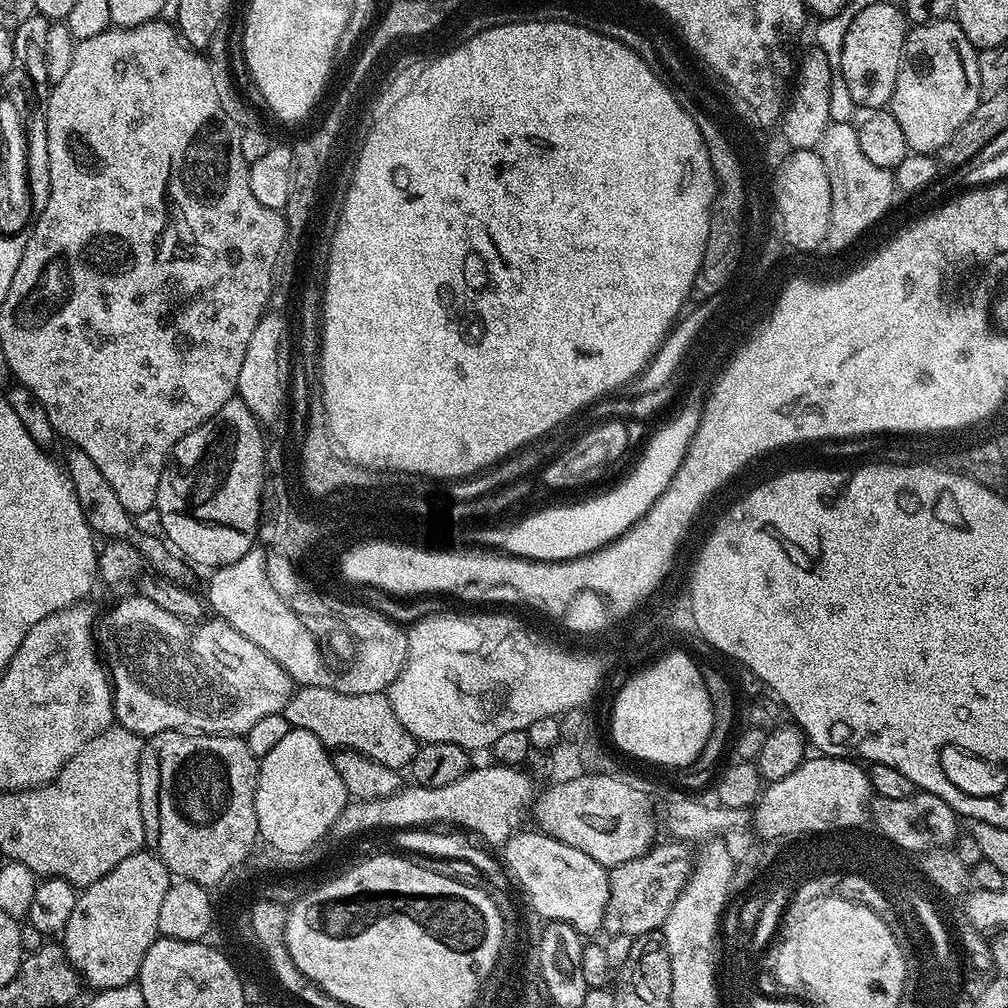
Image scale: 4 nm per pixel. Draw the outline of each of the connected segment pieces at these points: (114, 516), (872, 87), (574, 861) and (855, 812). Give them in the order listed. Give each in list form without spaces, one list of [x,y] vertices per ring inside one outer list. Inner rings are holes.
[[[69,447],[67,451],[64,460],[62,459],[62,464],[74,486],[74,494],[78,494],[78,506],[82,506],[82,514],[86,514],[86,522],[92,528],[93,533],[97,537],[104,536],[103,538],[122,540],[125,544],[133,544],[147,563],[149,560],[150,563],[156,564],[157,570],[160,571],[157,573],[161,577],[173,582],[179,581],[184,568],[186,569],[185,561],[179,555],[173,554],[169,545],[159,535],[156,535],[157,537],[143,536],[136,529],[137,521],[126,510],[126,506],[122,506],[122,502],[118,502],[118,494],[114,494],[110,482],[106,482],[102,470],[98,470],[98,466],[94,466],[93,460],[86,455],[86,450]]]
[[[878,2],[874,6],[866,6],[850,22],[846,30],[846,38],[842,42],[842,54],[838,61],[838,74],[846,82],[850,90],[850,98],[864,110],[884,110],[891,105],[894,86],[898,82],[898,70],[904,60],[904,37],[910,27],[903,7]]]
[[[517,830],[516,833],[502,845],[502,864],[509,877],[520,883],[522,891],[528,895],[528,904],[541,916],[541,921],[566,922],[574,926],[574,930],[581,934],[588,932],[600,932],[604,926],[604,915],[606,914],[606,902],[610,898],[610,882],[608,881],[609,869],[603,864],[594,862],[590,854],[582,854],[582,850],[574,850],[574,846],[566,846],[553,836],[547,836],[546,833],[539,830],[524,832]]]
[[[812,754],[794,773],[794,776],[786,774],[786,778],[771,781],[761,791],[750,818],[752,828],[762,826],[779,834],[855,824],[857,821],[864,824],[869,819],[874,799],[872,783],[867,771],[855,759]]]

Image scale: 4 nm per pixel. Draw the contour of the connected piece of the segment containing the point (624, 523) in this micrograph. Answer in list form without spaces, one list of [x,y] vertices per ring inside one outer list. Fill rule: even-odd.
[[[681,407],[673,420],[668,420],[652,437],[648,440],[648,445],[644,448],[644,453],[640,456],[640,461],[632,468],[632,473],[625,478],[621,484],[613,486],[609,492],[604,492],[601,496],[592,496],[589,500],[580,500],[577,504],[564,504],[561,508],[544,508],[541,512],[536,512],[533,516],[528,516],[525,520],[520,520],[512,529],[508,528],[472,528],[468,532],[468,540],[472,544],[480,543],[480,546],[491,546],[496,550],[503,550],[509,556],[518,556],[525,560],[543,560],[545,562],[559,562],[561,560],[576,559],[572,552],[578,552],[581,556],[587,556],[590,552],[597,552],[612,540],[618,539],[627,528],[632,527],[644,517],[654,506],[654,502],[670,486],[670,478],[682,466],[682,462],[688,453],[690,442],[700,425],[697,421],[697,408]]]

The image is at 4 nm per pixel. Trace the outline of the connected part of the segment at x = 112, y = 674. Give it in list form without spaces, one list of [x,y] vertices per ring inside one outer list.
[[[133,594],[133,596],[126,597],[125,600],[118,601],[101,620],[99,617],[95,621],[94,640],[98,645],[99,655],[106,665],[108,679],[112,686],[112,711],[115,723],[119,727],[136,732],[145,738],[157,736],[163,732],[243,737],[250,730],[250,726],[254,726],[254,722],[266,718],[266,714],[283,713],[286,702],[294,691],[294,682],[288,677],[286,670],[282,670],[282,666],[278,666],[278,662],[274,662],[274,658],[270,658],[270,654],[266,654],[266,650],[254,646],[254,642],[250,642],[250,638],[238,634],[238,630],[234,630],[234,626],[230,626],[219,618],[205,618],[199,622],[183,620],[170,614],[167,610],[162,610],[162,606],[158,606],[155,602],[150,602],[150,598],[139,594]]]

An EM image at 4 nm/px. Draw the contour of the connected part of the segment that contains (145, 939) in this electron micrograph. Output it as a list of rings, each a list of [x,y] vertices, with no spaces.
[[[141,850],[77,895],[70,922],[64,927],[62,947],[89,989],[126,986],[139,977],[142,958],[158,939],[158,909],[169,883],[167,866],[151,851]]]

